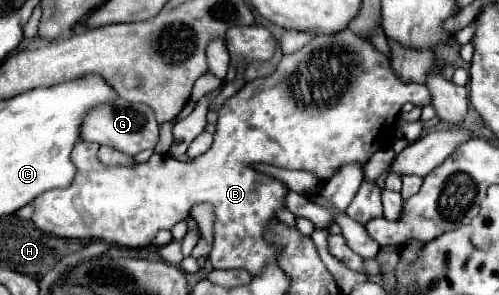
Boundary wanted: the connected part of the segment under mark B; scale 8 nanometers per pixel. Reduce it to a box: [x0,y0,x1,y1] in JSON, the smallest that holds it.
[33,29,431,275]

